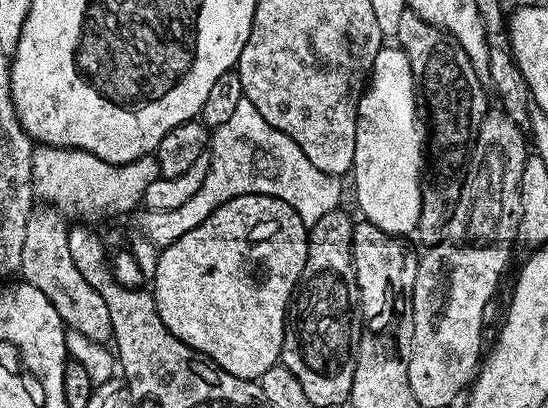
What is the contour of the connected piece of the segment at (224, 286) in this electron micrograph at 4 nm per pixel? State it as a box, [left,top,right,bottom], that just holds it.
[150,194,309,380]

